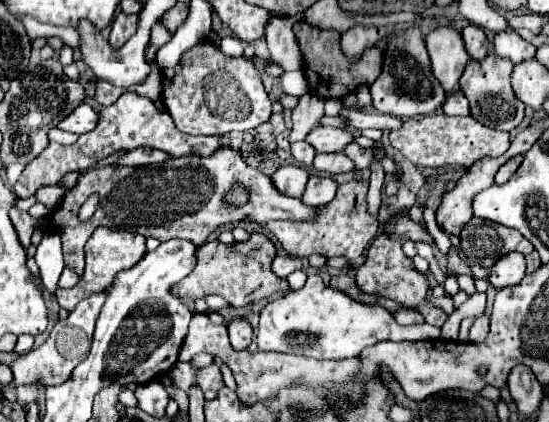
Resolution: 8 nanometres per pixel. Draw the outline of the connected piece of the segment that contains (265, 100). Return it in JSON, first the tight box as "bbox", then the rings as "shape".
{"bbox":[162,42,272,136],"shape":[[[200,42],[194,48],[184,52],[184,68],[182,68],[182,60],[180,60],[180,64],[162,72],[162,100],[164,100],[166,110],[174,118],[178,130],[182,130],[186,134],[220,134],[220,136],[224,136],[234,130],[246,132],[246,130],[252,130],[252,128],[268,122],[268,118],[272,114],[270,112],[272,104],[264,90],[260,76],[262,74],[256,68],[254,58],[244,58],[244,56],[228,58],[212,42]]]}

